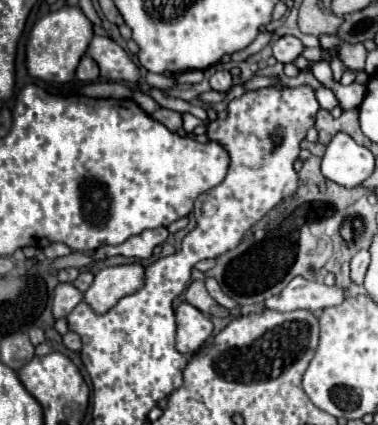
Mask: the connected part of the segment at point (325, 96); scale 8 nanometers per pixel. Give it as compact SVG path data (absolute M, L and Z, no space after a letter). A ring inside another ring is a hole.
M319 87L319 89L315 91L315 97L317 97L319 105L321 105L323 109L327 109L327 111L331 111L333 107L337 107L337 99L335 99L335 95L333 95L329 89L325 89L325 87Z

